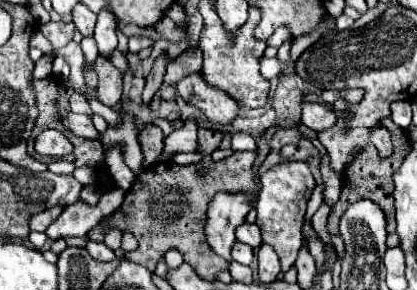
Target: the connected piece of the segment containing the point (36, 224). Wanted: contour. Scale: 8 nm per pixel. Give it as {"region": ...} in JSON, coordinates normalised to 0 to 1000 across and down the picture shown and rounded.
{"region":[[[146,717],[103,724],[103,731],[94,731],[94,738],[84,738],[84,745],[70,752],[70,786],[74,786],[74,793],[89,793],[89,800],[108,800],[113,779],[118,779],[127,759],[137,759],[137,745],[141,745],[146,731],[151,731]]]}

